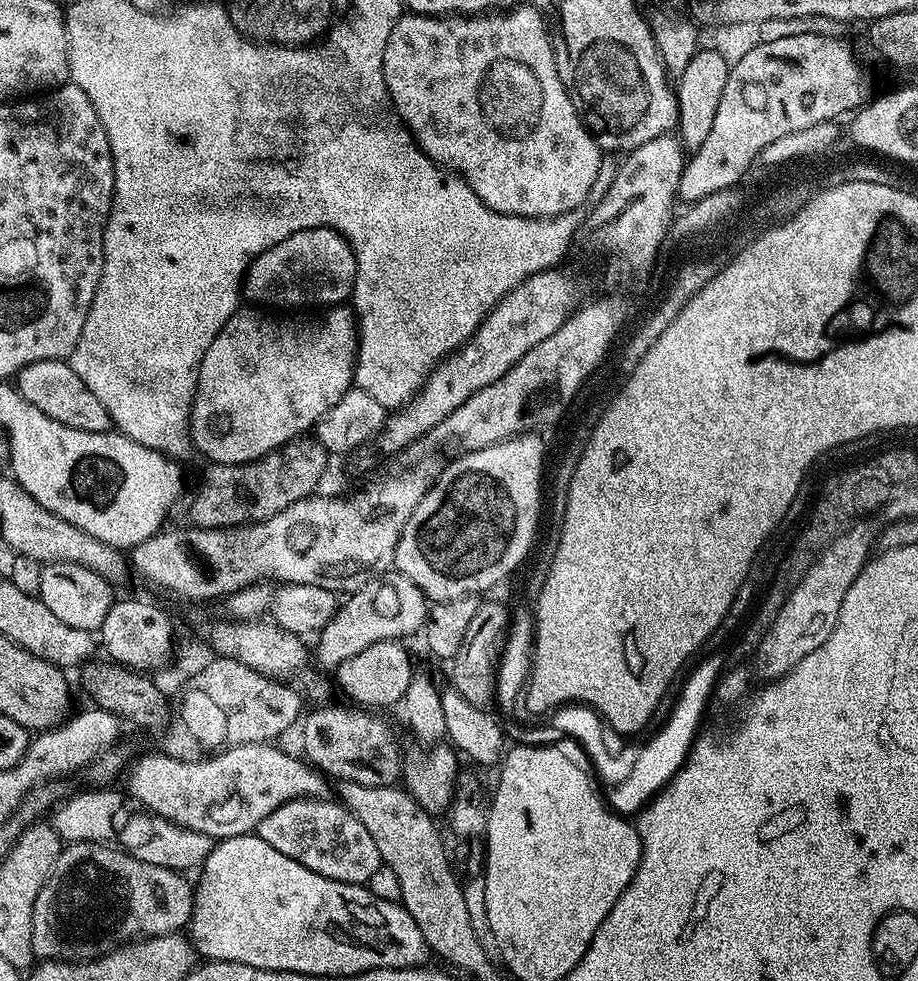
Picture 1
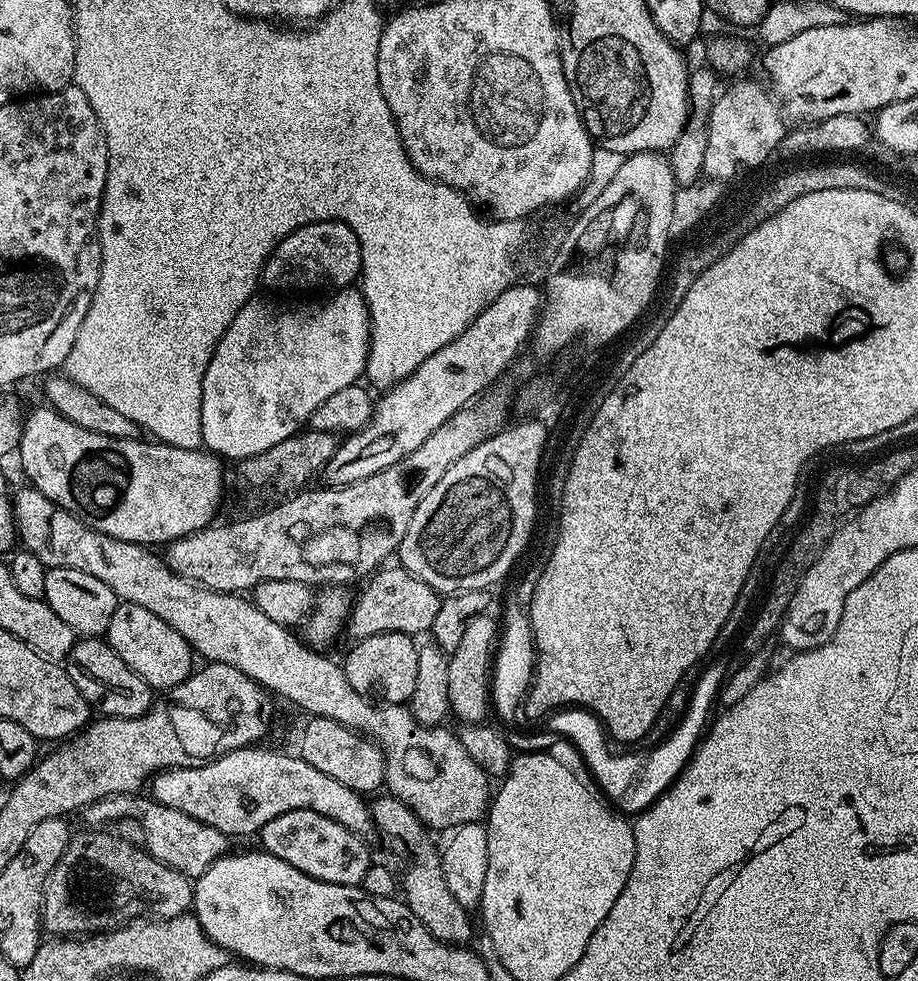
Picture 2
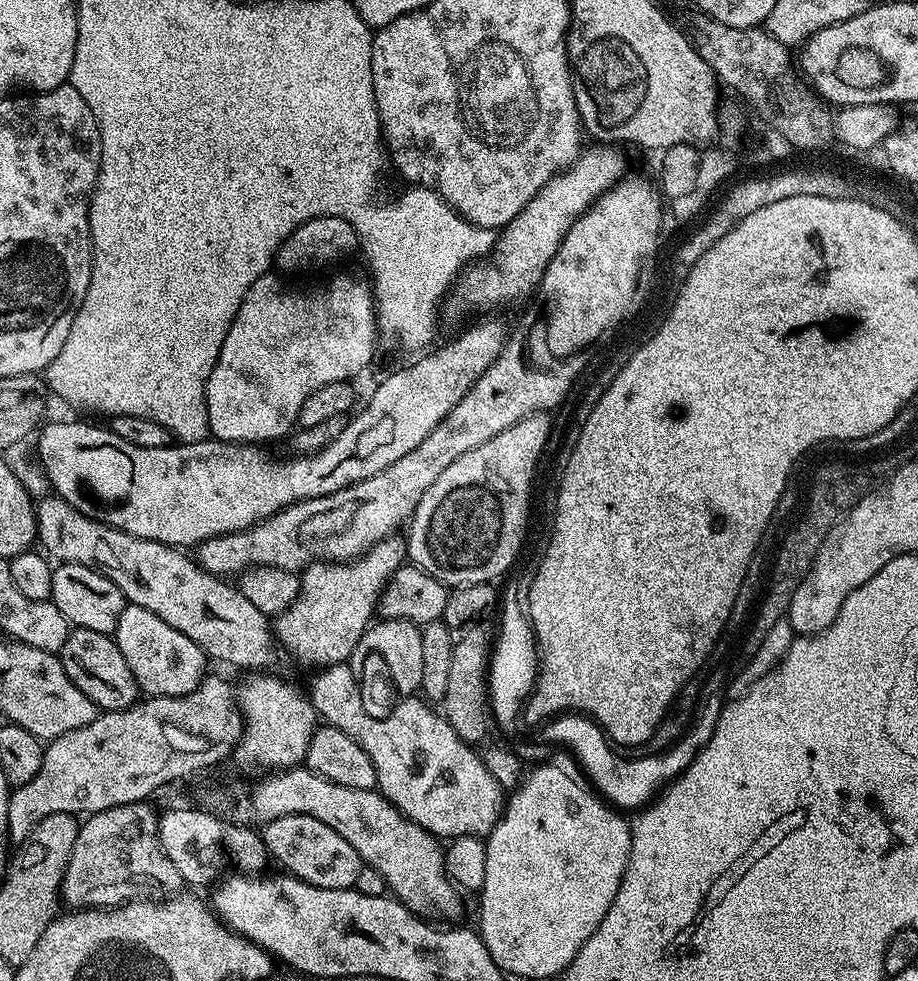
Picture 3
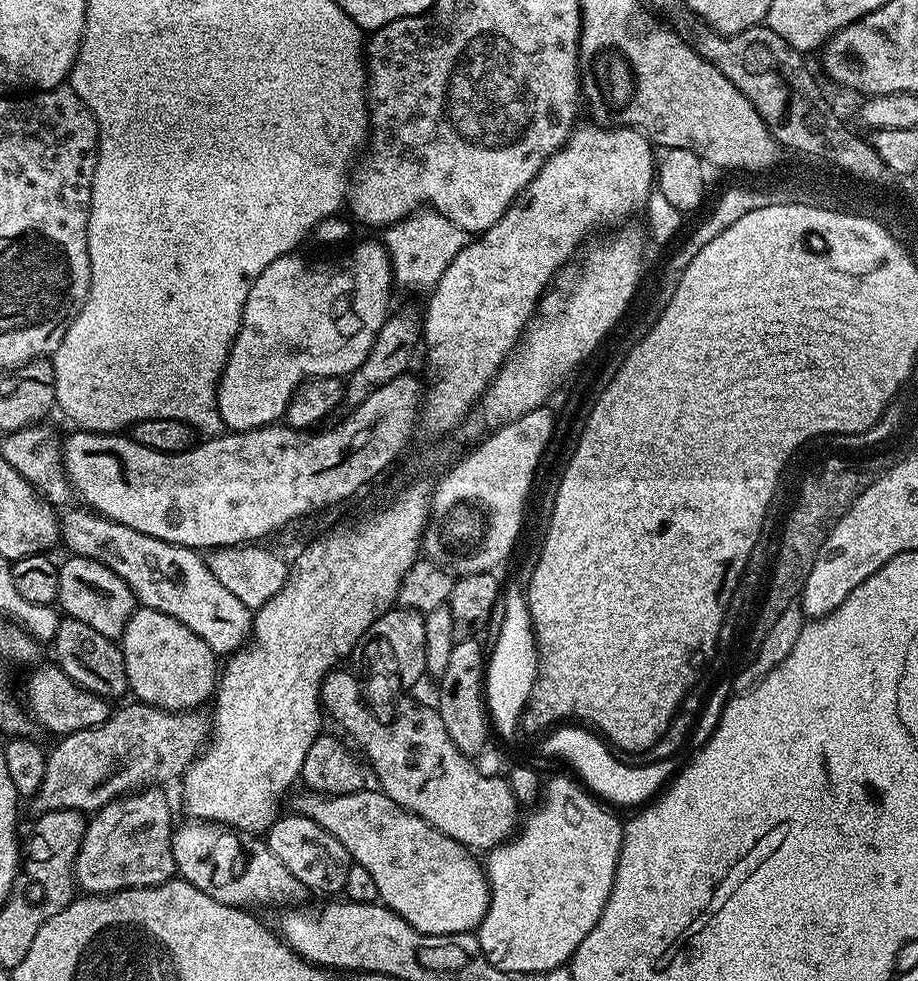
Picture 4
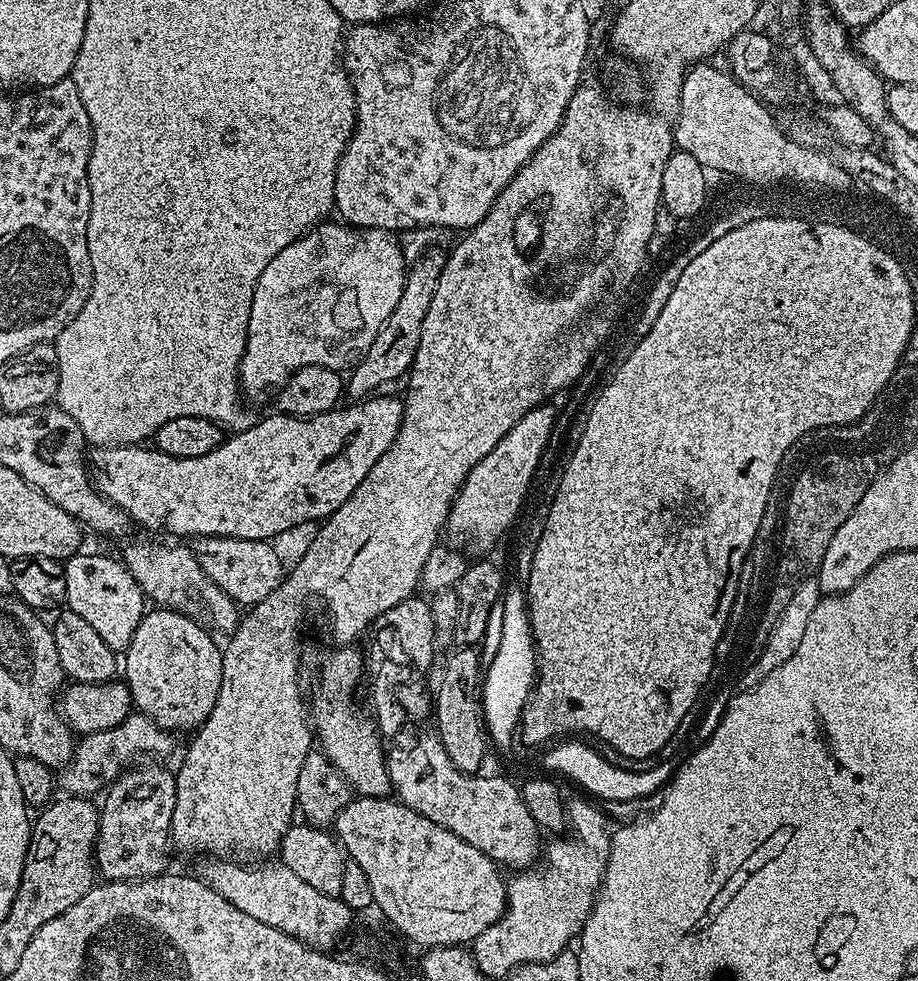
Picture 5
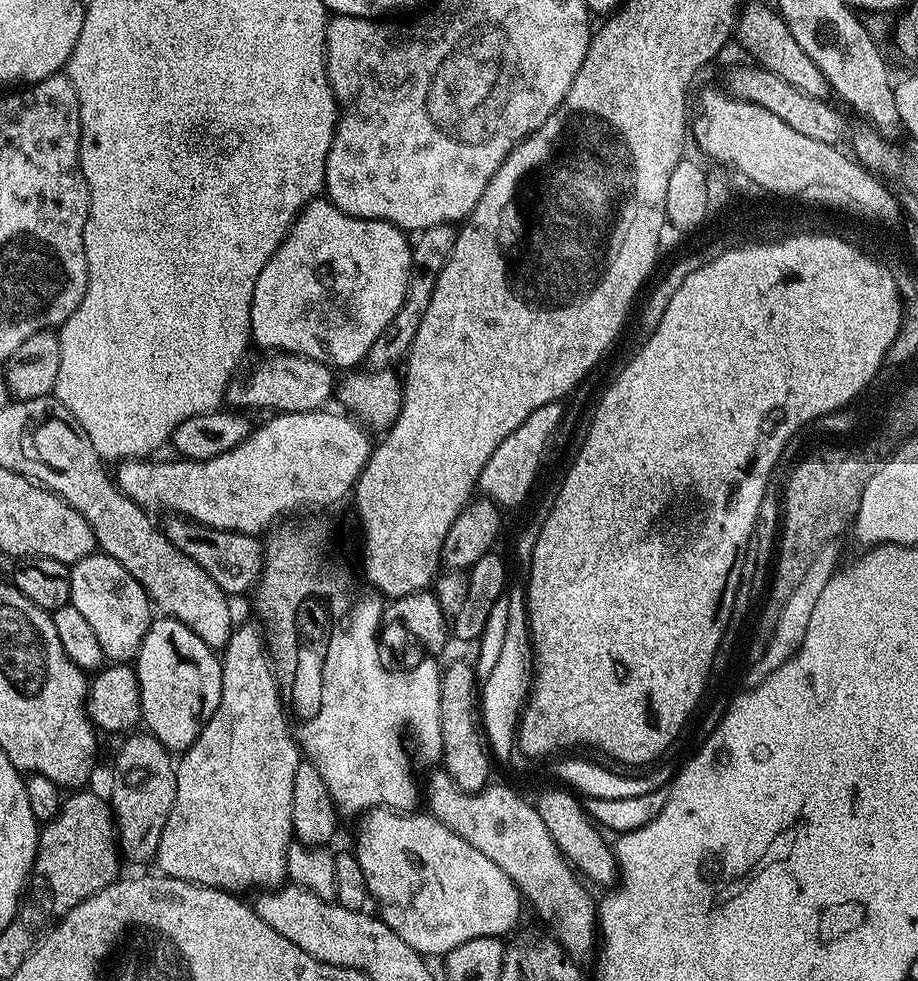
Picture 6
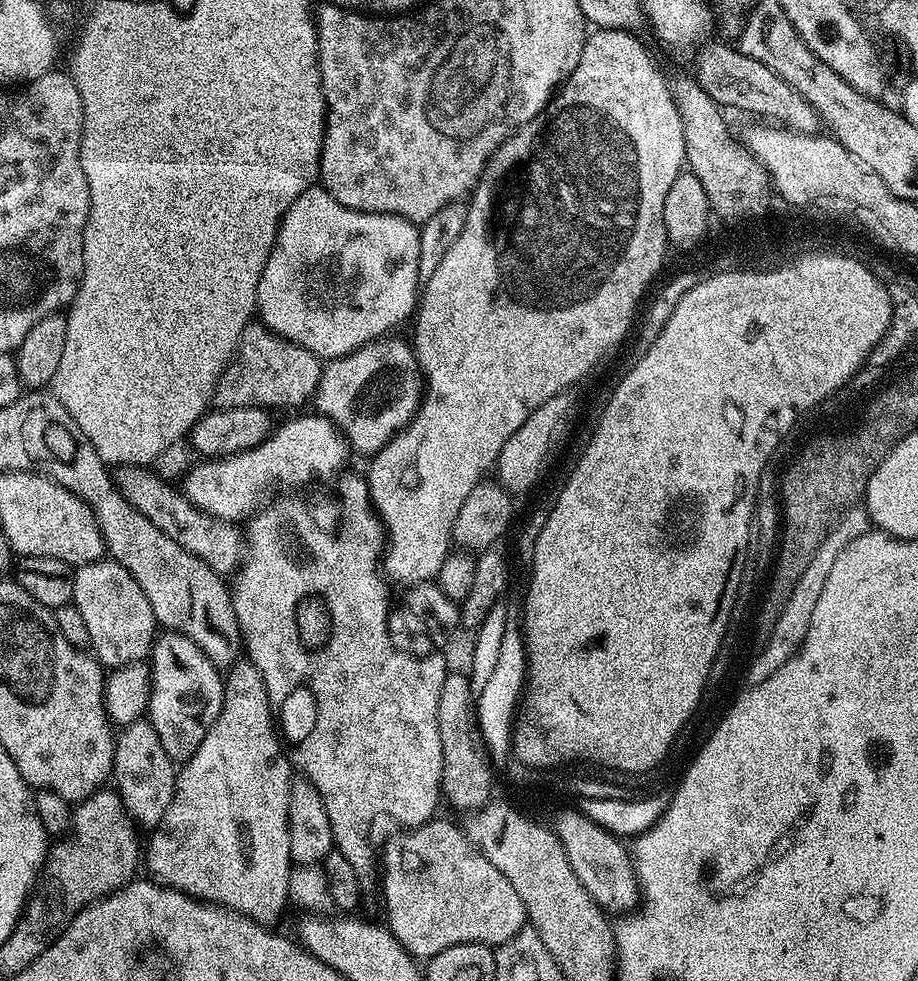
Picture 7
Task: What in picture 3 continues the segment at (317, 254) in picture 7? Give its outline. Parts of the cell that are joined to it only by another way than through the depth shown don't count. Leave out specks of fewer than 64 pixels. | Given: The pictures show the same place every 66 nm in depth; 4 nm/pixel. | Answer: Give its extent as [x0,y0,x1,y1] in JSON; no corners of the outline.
[206,274,378,445]

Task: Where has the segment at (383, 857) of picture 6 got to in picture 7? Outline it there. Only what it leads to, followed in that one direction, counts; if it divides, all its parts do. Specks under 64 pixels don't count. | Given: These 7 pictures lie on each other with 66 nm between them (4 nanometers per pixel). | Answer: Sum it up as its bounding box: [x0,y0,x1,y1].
[382,818,526,958]

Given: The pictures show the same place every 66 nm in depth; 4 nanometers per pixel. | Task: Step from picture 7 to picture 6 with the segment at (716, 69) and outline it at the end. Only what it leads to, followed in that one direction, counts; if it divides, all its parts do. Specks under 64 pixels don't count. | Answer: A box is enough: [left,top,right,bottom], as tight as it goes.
[724,64,850,145]

